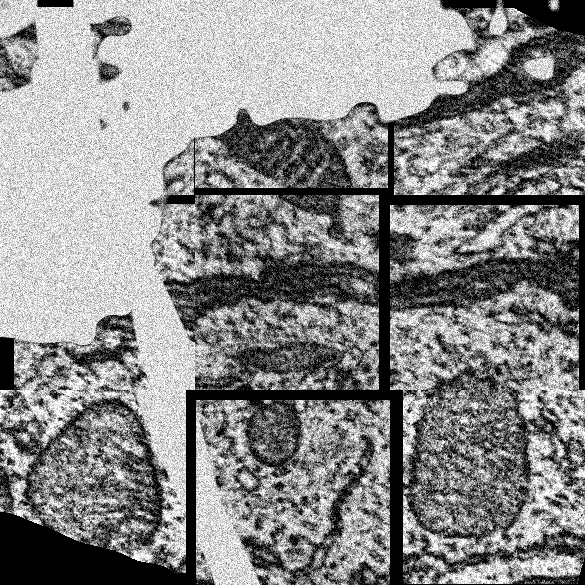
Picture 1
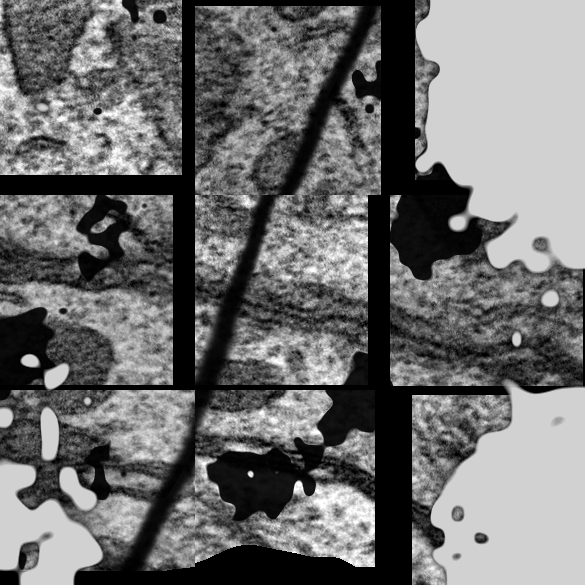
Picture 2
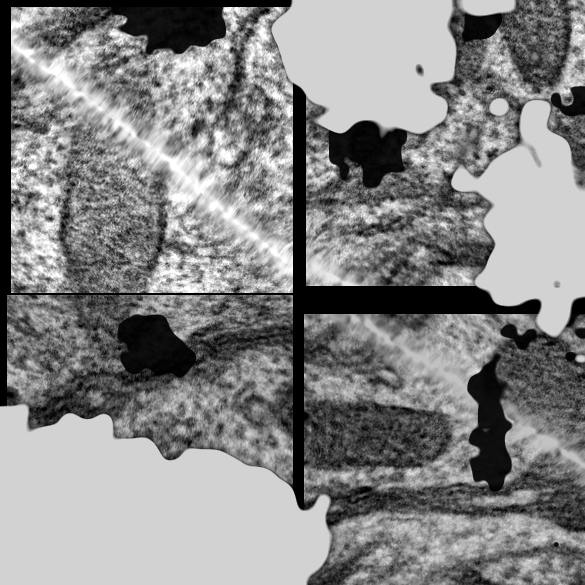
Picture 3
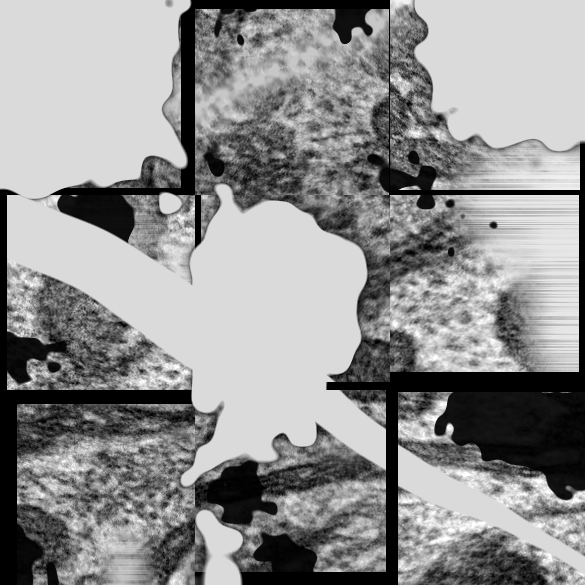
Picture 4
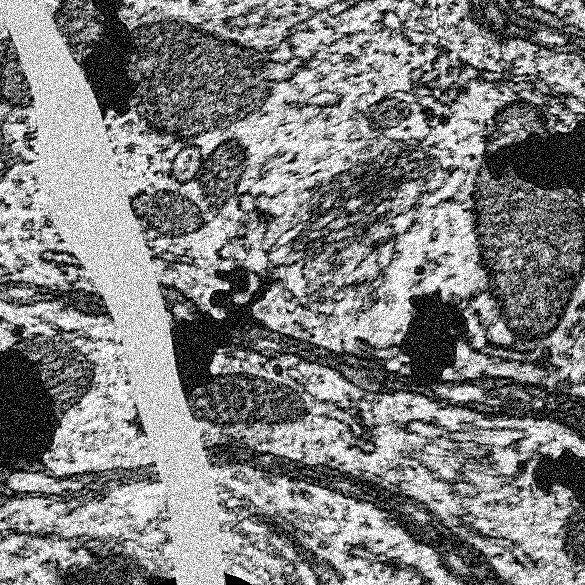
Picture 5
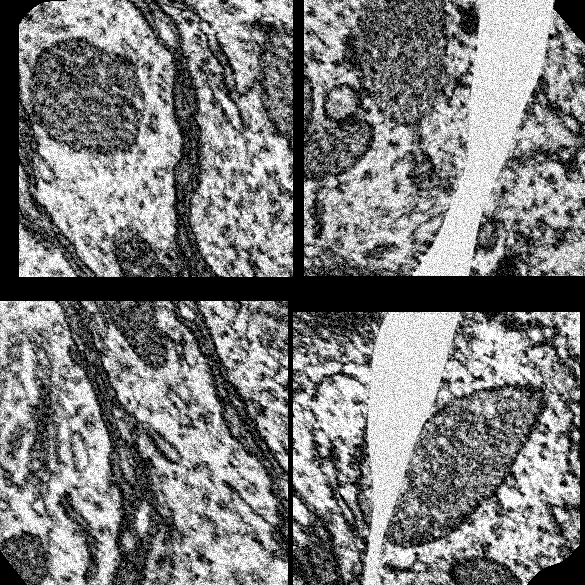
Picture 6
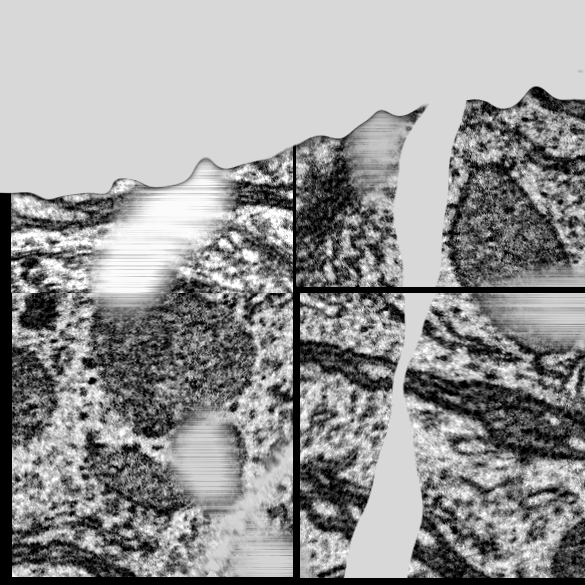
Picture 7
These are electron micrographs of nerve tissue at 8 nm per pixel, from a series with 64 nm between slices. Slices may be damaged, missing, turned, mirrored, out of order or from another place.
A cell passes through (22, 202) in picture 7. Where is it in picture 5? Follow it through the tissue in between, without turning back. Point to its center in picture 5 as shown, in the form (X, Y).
(34, 482)

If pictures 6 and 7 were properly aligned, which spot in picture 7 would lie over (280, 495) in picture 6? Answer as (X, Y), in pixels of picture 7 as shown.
(473, 403)

